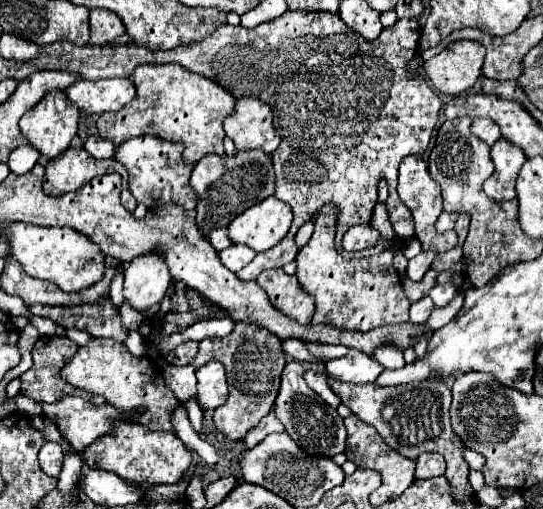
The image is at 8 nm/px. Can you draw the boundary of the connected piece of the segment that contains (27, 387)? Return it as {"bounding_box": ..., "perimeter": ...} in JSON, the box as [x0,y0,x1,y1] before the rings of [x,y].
{"bounding_box":[20,337,104,407],"perimeter":[[[40,337],[34,345],[34,351],[32,351],[32,361],[34,361],[32,367],[24,375],[20,375],[20,381],[22,381],[20,393],[38,401],[38,403],[54,403],[64,395],[78,395],[78,397],[94,403],[94,407],[100,407],[104,403],[102,397],[92,395],[88,391],[82,391],[82,389],[66,383],[60,375],[60,369],[74,357],[76,351],[78,351],[78,345],[74,341],[70,341],[68,337]]]}

